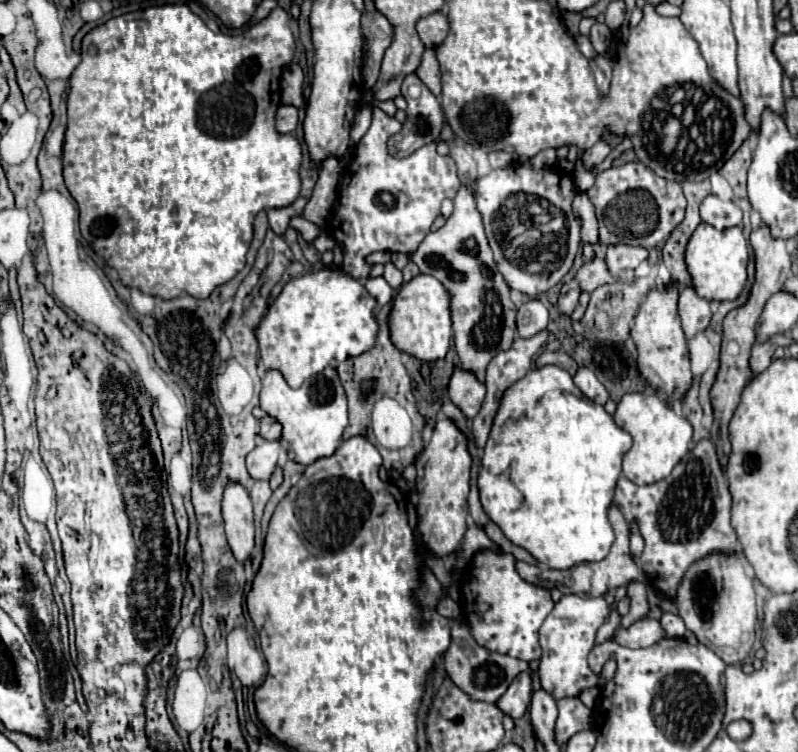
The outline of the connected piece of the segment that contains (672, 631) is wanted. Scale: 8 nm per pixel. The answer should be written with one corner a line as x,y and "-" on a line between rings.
664,613
664,615
660,617
660,625
662,625
666,637
682,637
684,631
686,631
682,617
672,615
672,613

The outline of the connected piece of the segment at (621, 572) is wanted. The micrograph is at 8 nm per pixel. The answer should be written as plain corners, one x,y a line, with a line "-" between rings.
610,507
608,511
610,525
614,529
614,545
610,547
610,553
598,562
588,562
594,569
594,579
592,579
592,597
600,597
610,589
618,589
622,585
628,585
630,581
646,581
644,571
636,565
636,561
630,555
628,547
628,525
624,515
620,513
618,507

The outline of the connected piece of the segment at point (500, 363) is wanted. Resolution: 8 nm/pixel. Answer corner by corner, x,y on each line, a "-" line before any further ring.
542,331
542,333
538,333
538,335
534,335
534,337
528,337
528,339
516,337
514,343
512,343
512,347
510,347
508,351
498,353
498,355
490,361
490,365
488,365
488,369
486,369
486,397
484,397
484,403
482,403
480,413
478,413
478,415
472,419
472,423
470,423
470,429
472,429
472,437
474,437
476,447
484,447
484,445
486,445
486,439
488,439
488,433
490,433
490,427
492,427
492,419
494,419
494,415
496,415
496,411
498,411
502,393
504,393
512,383
516,383
518,379
522,379
522,377
528,373
528,369
530,369
530,365
532,365
532,355
546,343
546,337
548,337
548,331

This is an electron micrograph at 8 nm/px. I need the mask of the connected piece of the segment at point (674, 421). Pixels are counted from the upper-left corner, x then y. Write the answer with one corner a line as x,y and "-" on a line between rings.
656,393
624,395
616,407
614,421
634,439
632,449
624,455
622,473
636,485
652,485
656,481
662,481
672,473
674,465
688,453
692,441
692,425

